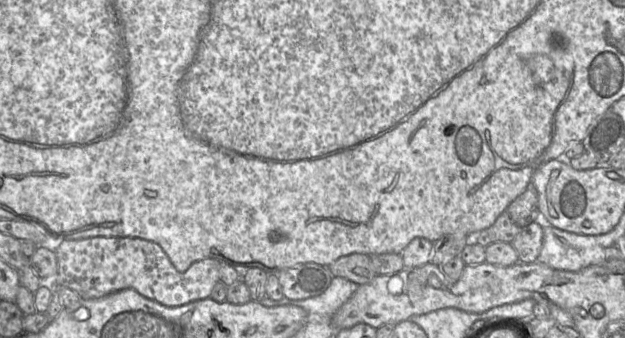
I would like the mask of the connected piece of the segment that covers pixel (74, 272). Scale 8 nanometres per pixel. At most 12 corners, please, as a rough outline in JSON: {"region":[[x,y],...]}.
{"region":[[157,243],[53,246],[48,283],[83,300],[131,288],[166,307],[210,298],[221,261],[180,273]]}

